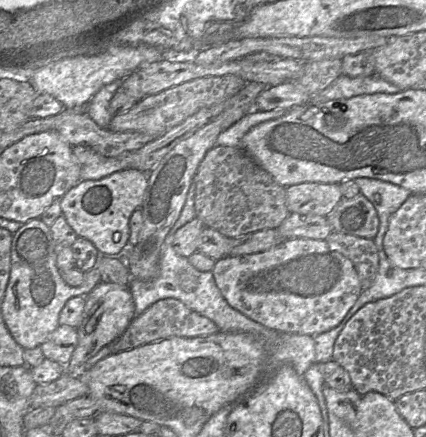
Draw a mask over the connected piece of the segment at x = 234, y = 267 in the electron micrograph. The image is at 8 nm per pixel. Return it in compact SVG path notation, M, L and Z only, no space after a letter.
M289 239L264 252L227 256L216 261L212 273L224 299L241 314L281 333L312 337L336 327L363 291L352 261L317 239Z

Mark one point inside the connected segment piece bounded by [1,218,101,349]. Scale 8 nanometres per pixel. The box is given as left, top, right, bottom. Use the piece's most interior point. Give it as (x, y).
(36, 293)

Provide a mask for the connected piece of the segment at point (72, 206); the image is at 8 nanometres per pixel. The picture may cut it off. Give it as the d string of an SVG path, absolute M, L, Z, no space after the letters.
M125 169L100 180L82 180L60 199L62 215L78 237L91 242L100 254L114 256L128 242L129 220L144 201L147 182L147 173L137 169Z

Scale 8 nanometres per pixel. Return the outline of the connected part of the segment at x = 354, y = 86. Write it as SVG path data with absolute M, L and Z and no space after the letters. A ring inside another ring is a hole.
M376 73L366 77L341 75L336 79L336 83L344 98L374 93L396 94L401 91L398 86L386 81Z

